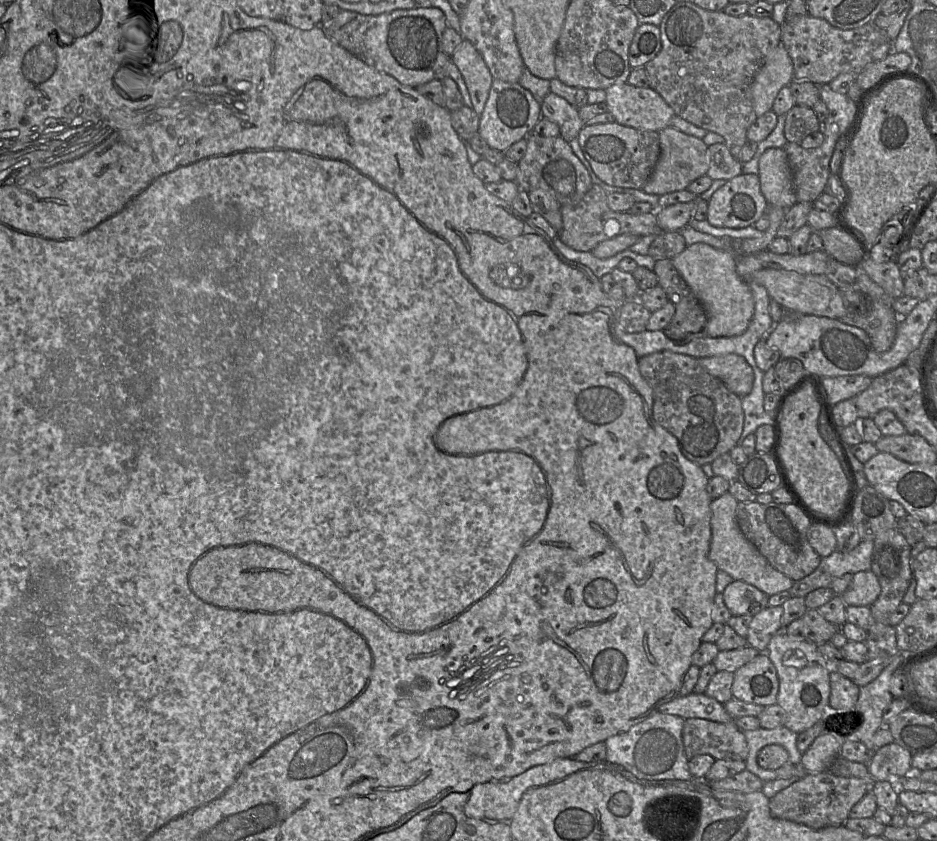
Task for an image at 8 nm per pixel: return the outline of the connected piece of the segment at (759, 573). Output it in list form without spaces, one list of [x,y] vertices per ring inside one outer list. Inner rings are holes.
[[[728,492],[711,501],[709,559],[716,564],[719,570],[725,571],[734,580],[753,585],[769,596],[787,591],[795,581],[776,570],[741,532],[736,519],[738,503]]]

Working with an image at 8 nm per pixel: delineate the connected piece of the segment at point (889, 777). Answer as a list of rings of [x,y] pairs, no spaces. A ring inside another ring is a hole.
[[[890,743],[872,752],[867,768],[875,781],[897,783],[911,773],[911,760],[909,751]]]

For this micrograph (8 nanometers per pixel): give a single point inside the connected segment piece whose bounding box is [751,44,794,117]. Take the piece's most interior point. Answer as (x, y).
(777, 71)

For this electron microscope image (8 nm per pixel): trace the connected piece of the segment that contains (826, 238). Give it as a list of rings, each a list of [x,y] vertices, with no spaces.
[[[834,222],[834,227],[817,231],[823,240],[823,250],[832,258],[848,265],[859,265],[863,256],[857,239]]]

